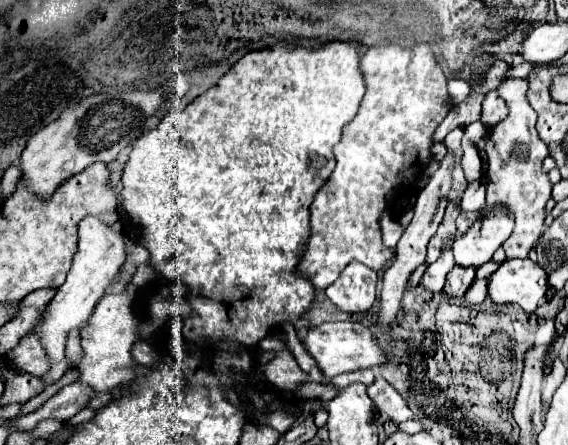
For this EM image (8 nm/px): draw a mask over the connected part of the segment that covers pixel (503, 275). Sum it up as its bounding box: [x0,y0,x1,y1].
[488,258,546,314]

